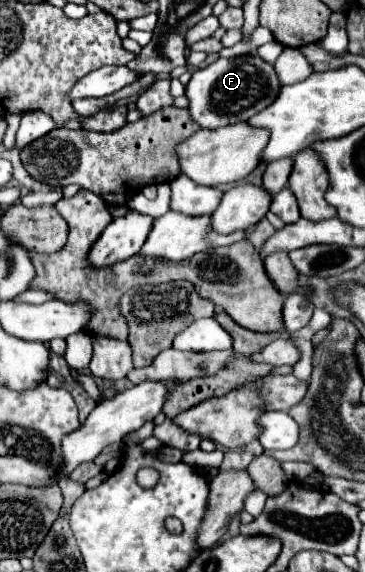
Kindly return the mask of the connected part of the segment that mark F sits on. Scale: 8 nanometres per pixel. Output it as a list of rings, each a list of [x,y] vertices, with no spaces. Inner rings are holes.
[[[256,53],[240,55],[234,59],[218,59],[216,63],[194,71],[190,83],[186,85],[186,97],[190,101],[190,117],[202,129],[218,129],[224,125],[234,125],[248,121],[258,111],[266,109],[274,97],[278,97],[278,77],[272,65],[264,63]]]

